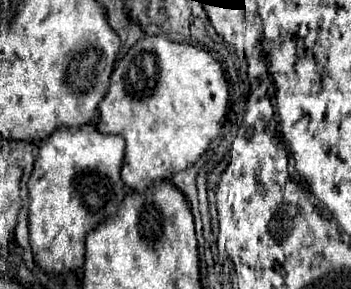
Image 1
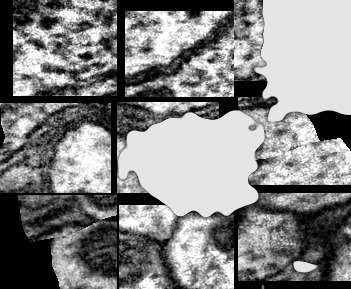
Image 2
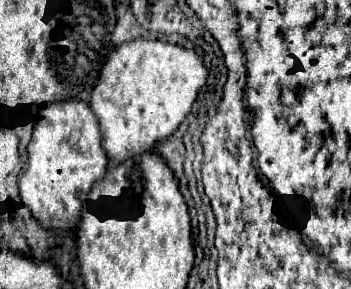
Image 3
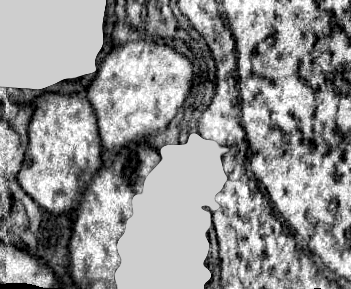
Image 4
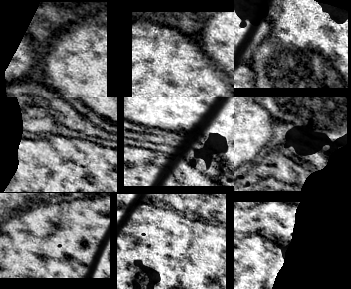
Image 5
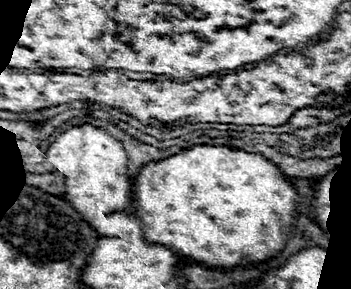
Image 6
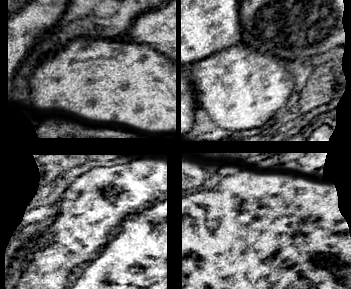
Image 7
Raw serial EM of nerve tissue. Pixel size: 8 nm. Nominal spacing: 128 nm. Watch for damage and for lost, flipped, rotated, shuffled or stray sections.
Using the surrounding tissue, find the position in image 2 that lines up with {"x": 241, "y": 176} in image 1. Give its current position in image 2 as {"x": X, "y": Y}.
{"x": 207, "y": 88}

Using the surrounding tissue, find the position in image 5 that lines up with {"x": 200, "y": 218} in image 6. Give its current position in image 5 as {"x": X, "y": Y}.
{"x": 185, "y": 75}

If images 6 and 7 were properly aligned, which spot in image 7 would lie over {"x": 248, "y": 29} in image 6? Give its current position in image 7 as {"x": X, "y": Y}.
{"x": 132, "y": 272}

